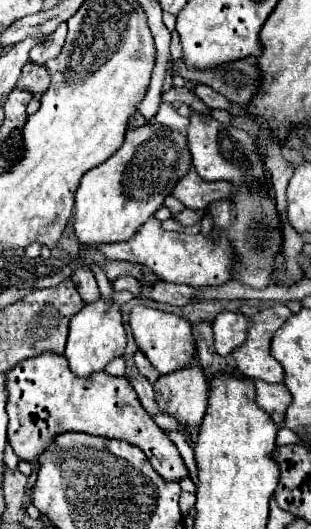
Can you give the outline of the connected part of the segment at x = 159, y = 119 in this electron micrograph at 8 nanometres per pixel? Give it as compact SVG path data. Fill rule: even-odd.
M160 103L160 109L158 109L156 117L154 117L154 123L184 133L188 129L188 125L190 125L190 119L178 115L176 109L172 107L172 103Z

